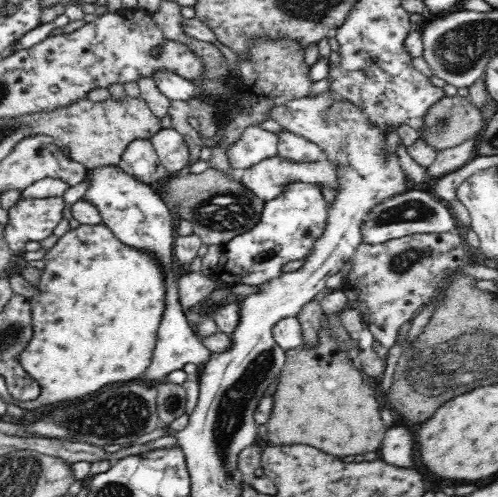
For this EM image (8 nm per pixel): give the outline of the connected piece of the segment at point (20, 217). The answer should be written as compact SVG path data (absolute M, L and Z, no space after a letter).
M62 197L30 198L17 201L8 210L10 224L5 228L5 239L14 252L24 251L24 244L30 240L44 240L52 236L54 229L62 220L62 208L65 204Z

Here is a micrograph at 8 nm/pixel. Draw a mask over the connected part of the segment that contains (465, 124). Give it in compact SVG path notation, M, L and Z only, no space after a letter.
M443 97L424 113L423 127L418 129L424 140L435 152L462 144L482 132L481 111L470 103L470 98Z

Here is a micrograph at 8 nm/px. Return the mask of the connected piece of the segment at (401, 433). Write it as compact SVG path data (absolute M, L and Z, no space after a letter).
M402 426L388 430L384 436L384 442L382 442L381 461L412 469L416 456L414 454L416 445L414 445L414 436L412 436L414 431L410 432L408 428L402 428Z

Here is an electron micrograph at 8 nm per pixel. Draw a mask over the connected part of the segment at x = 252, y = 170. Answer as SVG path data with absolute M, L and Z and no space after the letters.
M274 156L244 169L239 182L258 199L268 202L280 194L283 186L289 182L314 183L320 188L322 184L328 184L335 189L336 179L335 166L331 166L325 158L316 164L294 164Z

